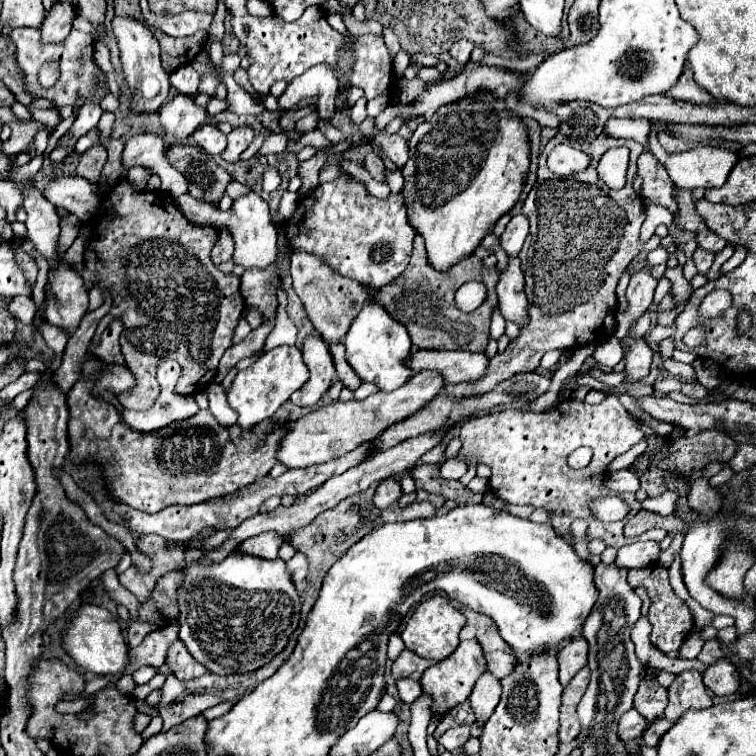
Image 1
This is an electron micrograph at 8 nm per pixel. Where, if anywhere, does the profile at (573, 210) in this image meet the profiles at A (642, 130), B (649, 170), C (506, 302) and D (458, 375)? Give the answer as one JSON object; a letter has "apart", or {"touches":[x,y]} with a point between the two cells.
{"A":{"touches":[626,137]},"B":{"touches":[637,162]},"C":{"touches":[525,293]},"D":{"touches":[470,379]}}

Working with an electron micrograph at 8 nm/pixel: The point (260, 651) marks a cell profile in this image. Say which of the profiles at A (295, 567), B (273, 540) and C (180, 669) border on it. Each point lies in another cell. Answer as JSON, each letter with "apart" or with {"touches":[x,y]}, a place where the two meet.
{"A":{"touches":[290,572]},"B":{"touches":[256,557]},"C":{"touches":[192,655]}}

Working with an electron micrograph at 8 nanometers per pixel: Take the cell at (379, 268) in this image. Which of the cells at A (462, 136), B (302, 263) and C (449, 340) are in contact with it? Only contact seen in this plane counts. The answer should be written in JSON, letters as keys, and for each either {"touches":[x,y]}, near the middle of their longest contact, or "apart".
{"A":{"touches":[406,214]},"B":{"touches":[330,265]},"C":{"touches":[405,268]}}

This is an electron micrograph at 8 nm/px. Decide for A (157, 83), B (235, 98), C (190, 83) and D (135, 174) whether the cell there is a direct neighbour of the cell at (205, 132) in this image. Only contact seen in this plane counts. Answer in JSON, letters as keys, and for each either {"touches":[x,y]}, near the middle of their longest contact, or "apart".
{"A":"apart","B":"apart","C":"apart","D":"apart"}

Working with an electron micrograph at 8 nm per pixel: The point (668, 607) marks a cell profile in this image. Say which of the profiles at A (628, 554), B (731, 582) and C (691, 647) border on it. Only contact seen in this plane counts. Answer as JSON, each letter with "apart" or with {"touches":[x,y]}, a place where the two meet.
{"A":{"touches":[642,567]},"B":"apart","C":{"touches":[685,638]}}

